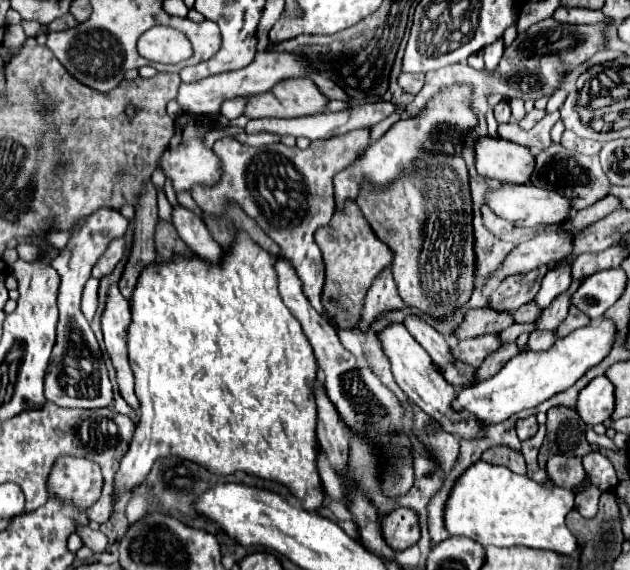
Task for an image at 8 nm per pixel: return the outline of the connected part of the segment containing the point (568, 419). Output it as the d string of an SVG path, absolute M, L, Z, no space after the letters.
M552 407L548 411L546 427L548 433L538 455L540 467L546 465L546 459L550 455L582 457L586 455L586 449L590 449L590 443L586 441L586 423L578 417L578 411L574 407Z

